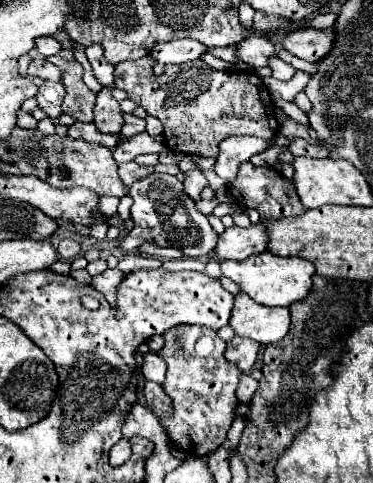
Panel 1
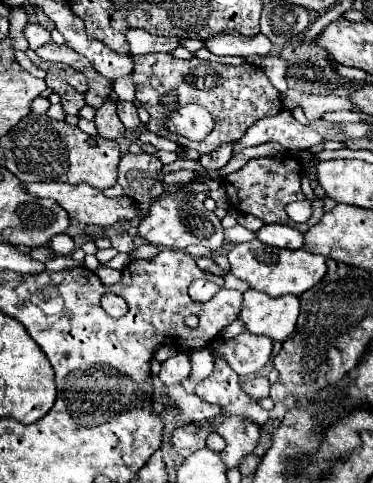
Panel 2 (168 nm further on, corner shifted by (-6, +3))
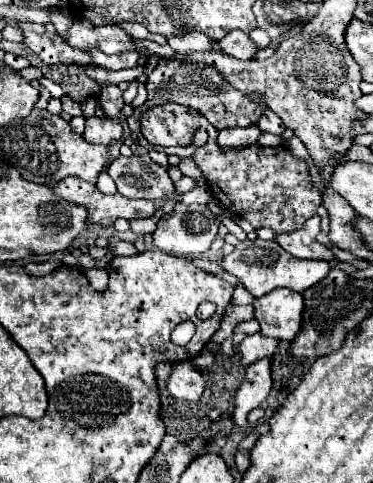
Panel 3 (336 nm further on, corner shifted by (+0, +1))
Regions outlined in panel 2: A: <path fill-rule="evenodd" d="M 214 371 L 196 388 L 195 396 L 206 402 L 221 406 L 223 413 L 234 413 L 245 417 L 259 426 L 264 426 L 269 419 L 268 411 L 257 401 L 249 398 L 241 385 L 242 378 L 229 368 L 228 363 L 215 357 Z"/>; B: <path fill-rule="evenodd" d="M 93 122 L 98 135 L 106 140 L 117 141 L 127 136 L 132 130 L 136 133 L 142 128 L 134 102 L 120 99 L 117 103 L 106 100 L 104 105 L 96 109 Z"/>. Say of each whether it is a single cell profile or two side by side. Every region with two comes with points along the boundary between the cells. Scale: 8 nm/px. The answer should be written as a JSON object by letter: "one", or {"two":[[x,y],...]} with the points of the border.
{"A":"one","B":{"two":[[116,103],[116,113],[128,132]]}}

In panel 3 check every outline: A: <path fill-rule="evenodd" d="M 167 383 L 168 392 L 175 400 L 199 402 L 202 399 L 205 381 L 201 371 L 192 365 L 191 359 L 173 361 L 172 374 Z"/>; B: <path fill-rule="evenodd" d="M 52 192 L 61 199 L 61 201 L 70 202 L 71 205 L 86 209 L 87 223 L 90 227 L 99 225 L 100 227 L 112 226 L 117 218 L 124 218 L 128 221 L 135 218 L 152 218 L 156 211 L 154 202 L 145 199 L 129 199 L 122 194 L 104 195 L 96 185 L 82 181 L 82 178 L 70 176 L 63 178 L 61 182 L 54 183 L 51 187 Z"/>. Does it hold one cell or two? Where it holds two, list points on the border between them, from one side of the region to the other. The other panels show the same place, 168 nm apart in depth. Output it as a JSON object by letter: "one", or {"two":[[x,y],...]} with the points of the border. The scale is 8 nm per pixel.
{"A":"one","B":"one"}

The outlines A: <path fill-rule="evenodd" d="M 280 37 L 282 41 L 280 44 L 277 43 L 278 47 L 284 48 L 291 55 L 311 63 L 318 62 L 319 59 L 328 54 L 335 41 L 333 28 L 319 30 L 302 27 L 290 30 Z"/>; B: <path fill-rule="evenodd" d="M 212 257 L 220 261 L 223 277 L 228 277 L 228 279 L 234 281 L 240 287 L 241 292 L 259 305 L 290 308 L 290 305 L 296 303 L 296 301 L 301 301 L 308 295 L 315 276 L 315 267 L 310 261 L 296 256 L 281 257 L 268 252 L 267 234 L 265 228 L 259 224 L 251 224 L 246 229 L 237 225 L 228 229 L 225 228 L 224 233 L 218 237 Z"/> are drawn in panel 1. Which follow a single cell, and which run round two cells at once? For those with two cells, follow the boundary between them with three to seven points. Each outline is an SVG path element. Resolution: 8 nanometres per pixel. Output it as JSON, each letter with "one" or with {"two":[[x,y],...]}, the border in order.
{"A":"one","B":{"two":[[266,250],[251,254],[244,260],[222,259],[220,261]]}}

